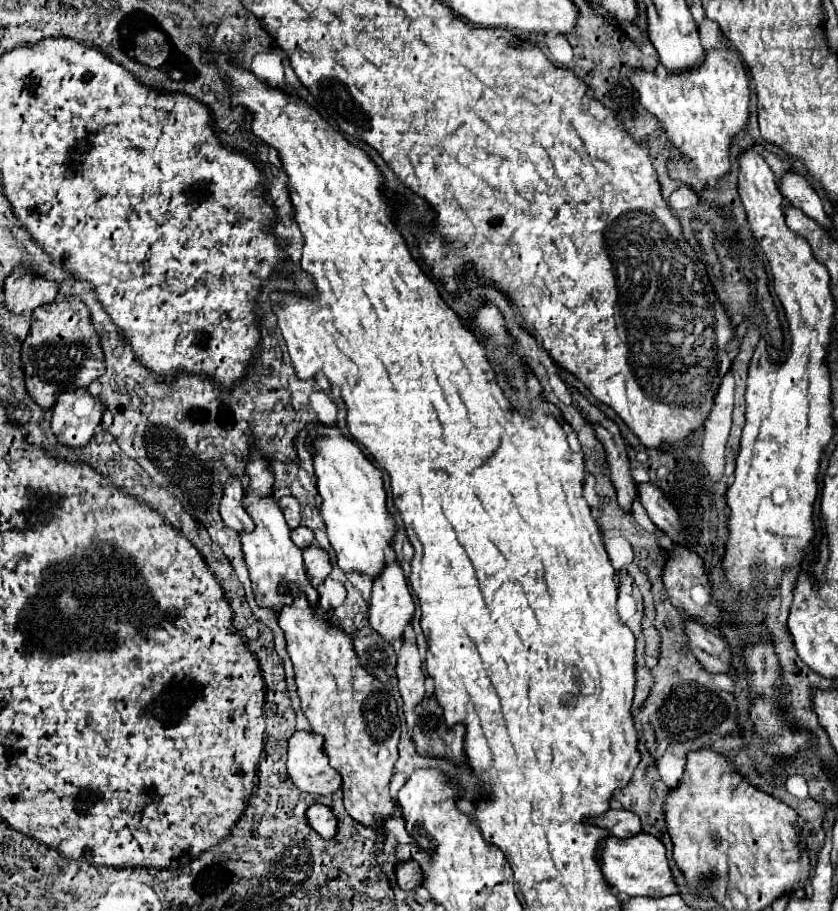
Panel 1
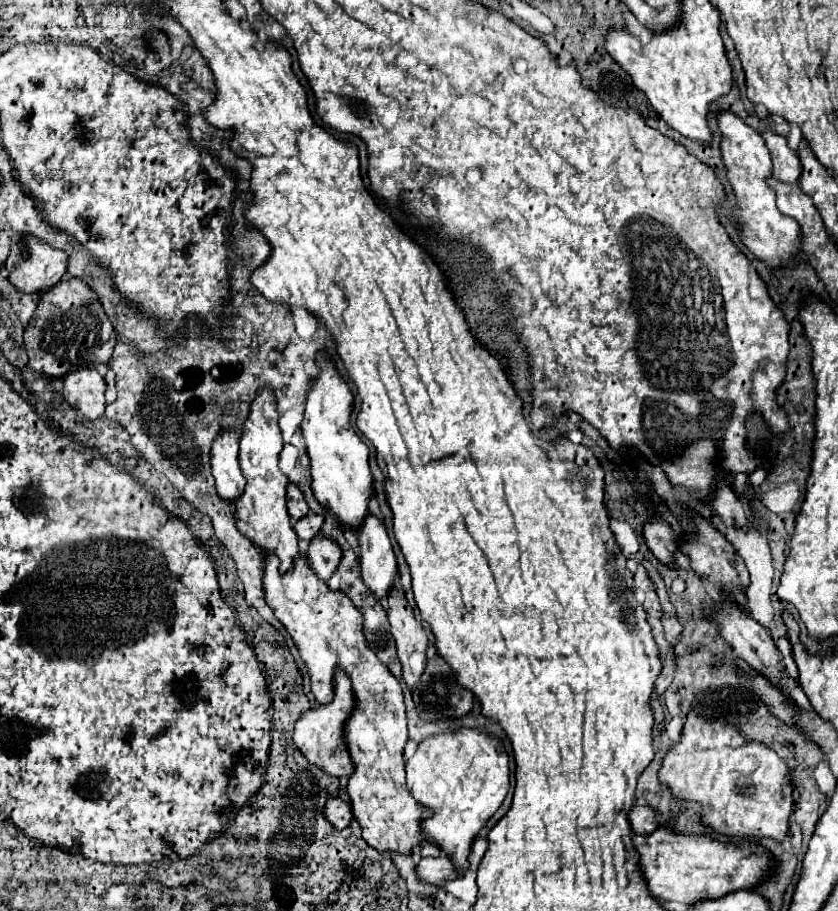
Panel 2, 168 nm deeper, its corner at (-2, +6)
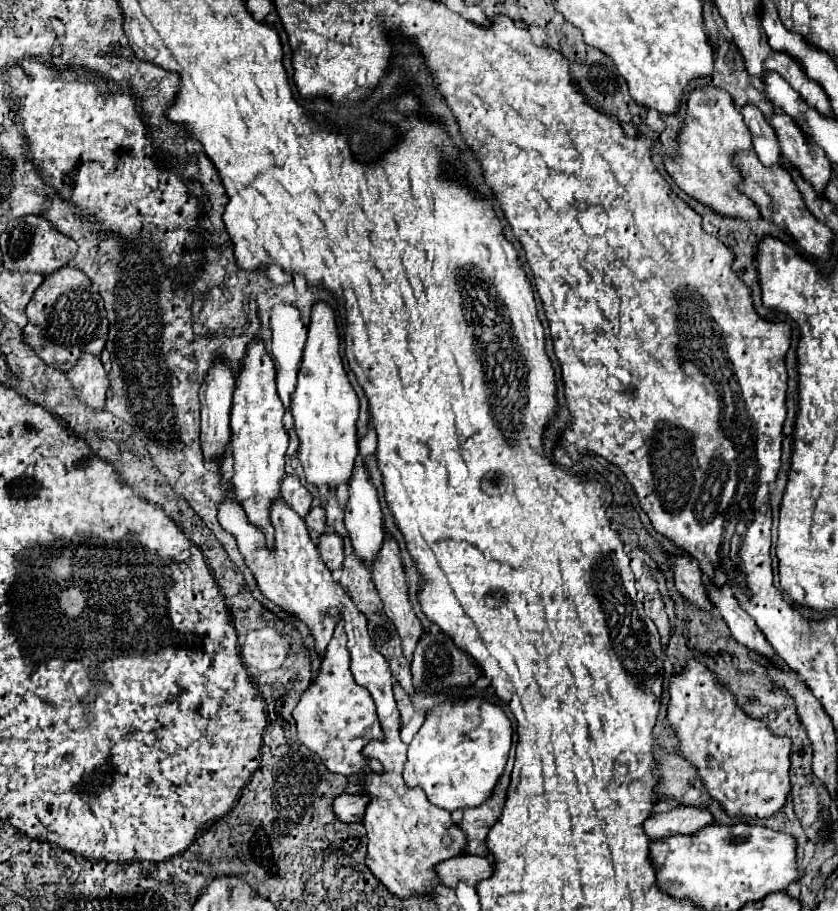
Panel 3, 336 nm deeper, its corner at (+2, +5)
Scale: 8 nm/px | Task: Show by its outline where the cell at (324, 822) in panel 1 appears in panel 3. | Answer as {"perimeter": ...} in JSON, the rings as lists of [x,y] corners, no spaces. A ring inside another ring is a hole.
{"perimeter":[[[340,794],[336,800],[334,800],[334,812],[338,816],[340,822],[362,822],[362,816],[366,812],[366,806],[368,806],[370,798],[364,796],[364,794]]]}

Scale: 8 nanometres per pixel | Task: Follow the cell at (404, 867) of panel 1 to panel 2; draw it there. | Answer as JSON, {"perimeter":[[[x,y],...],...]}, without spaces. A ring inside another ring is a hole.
{"perimeter":[[[444,855],[424,857],[416,867],[416,875],[420,881],[438,885],[438,887],[442,887],[446,881],[458,877],[458,875],[454,875],[454,867],[450,867],[450,859],[446,859]]]}

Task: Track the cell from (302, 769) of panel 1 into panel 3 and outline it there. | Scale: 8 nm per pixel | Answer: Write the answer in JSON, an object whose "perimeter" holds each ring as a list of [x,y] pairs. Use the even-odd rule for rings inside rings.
{"perimeter":[[[342,620],[334,628],[334,636],[322,656],[318,676],[310,682],[310,686],[300,696],[298,706],[294,708],[294,720],[298,722],[298,738],[302,740],[302,744],[306,744],[312,752],[316,752],[322,764],[330,772],[342,776],[384,772],[378,760],[362,756],[362,748],[370,740],[382,740],[384,734],[370,692],[364,686],[358,686],[350,672],[350,652],[346,648],[346,634]]]}

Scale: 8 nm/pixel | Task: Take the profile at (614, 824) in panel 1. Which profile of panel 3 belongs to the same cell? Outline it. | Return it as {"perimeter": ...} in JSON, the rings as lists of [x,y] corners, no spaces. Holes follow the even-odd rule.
{"perimeter":[[[680,806],[668,812],[652,814],[644,824],[644,832],[652,840],[660,840],[676,834],[696,834],[700,828],[710,824],[714,824],[714,818],[708,810]]]}

